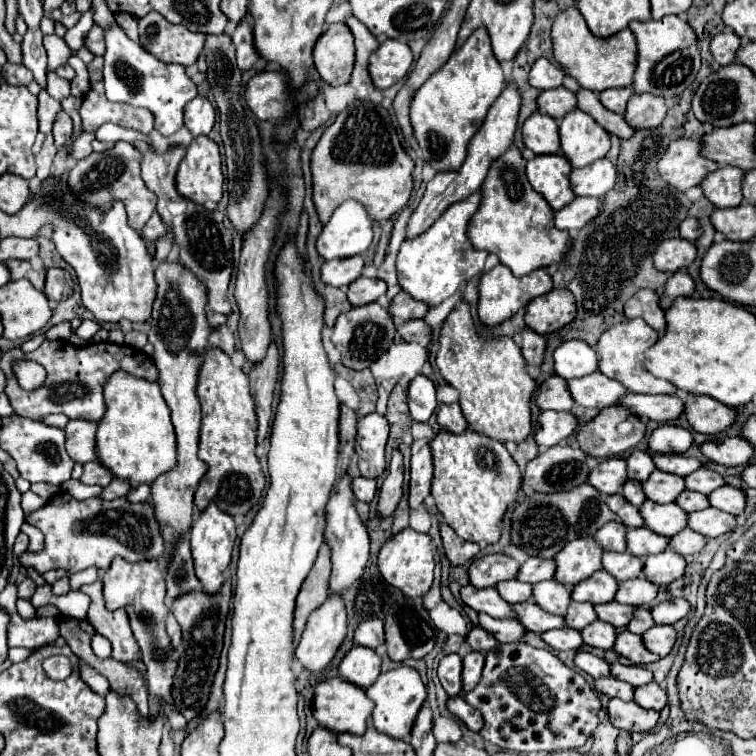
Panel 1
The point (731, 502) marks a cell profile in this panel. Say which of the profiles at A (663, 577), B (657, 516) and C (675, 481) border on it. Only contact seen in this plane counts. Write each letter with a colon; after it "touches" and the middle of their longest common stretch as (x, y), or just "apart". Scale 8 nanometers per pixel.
A: apart
B: apart
C: apart

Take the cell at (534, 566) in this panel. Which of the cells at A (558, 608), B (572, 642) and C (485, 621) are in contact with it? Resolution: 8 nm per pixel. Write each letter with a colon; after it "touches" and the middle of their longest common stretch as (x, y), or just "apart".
A: touches (543, 580)
B: apart
C: apart

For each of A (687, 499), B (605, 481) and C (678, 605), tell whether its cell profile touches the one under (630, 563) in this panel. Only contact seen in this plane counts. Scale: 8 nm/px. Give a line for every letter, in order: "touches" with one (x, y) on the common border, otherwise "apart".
A: apart
B: apart
C: apart

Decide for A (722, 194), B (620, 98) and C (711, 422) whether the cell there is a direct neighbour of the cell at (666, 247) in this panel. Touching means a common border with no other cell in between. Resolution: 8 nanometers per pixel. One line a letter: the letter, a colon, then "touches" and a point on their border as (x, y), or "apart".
A: apart
B: apart
C: apart

